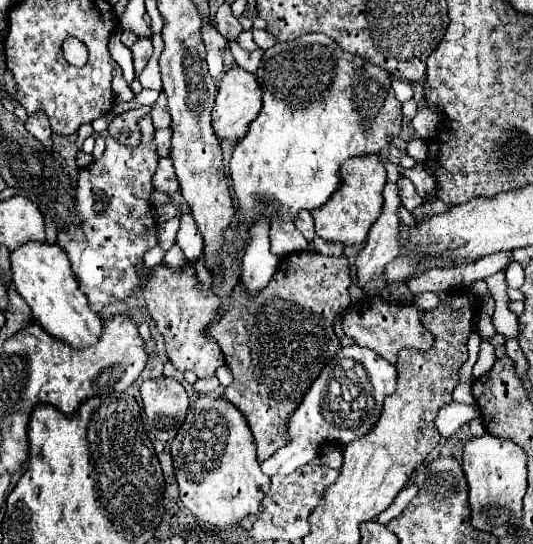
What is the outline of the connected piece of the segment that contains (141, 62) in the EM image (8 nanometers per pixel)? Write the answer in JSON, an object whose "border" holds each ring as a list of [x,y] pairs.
{"border":[[[139,38],[135,42],[135,46],[131,46],[131,52],[133,52],[133,64],[135,64],[135,74],[139,76],[141,70],[147,66],[151,54],[153,54],[153,44],[149,38]]]}

